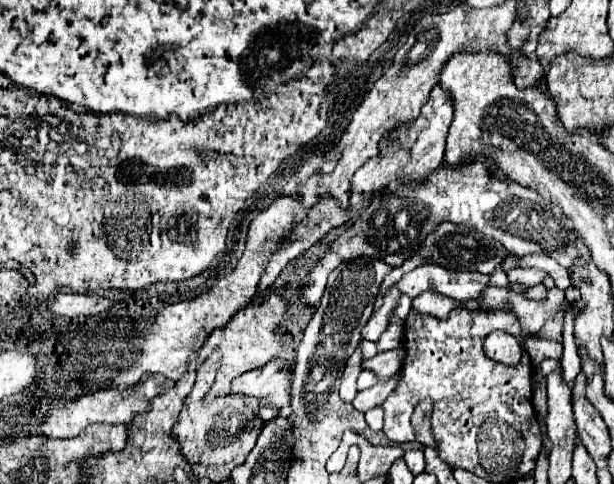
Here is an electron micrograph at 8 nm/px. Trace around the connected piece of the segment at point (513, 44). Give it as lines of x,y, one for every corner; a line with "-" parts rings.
513,23
513,29
509,29
509,37
507,37
509,47
521,51
521,45
523,45
525,37
527,37
527,29
521,23

